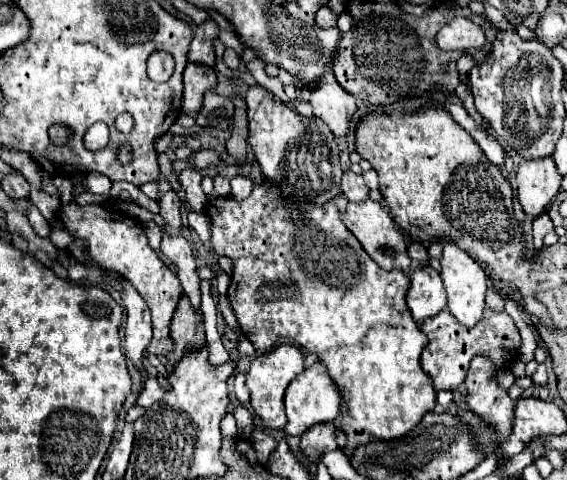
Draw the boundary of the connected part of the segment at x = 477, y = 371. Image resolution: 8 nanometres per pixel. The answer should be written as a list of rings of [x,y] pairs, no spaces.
[[[477,355],[471,359],[471,367],[467,373],[467,403],[473,413],[477,413],[483,421],[495,427],[497,443],[495,447],[501,445],[503,439],[511,433],[511,423],[513,423],[513,409],[515,401],[507,395],[503,387],[497,383],[497,367],[493,365],[491,359]]]

